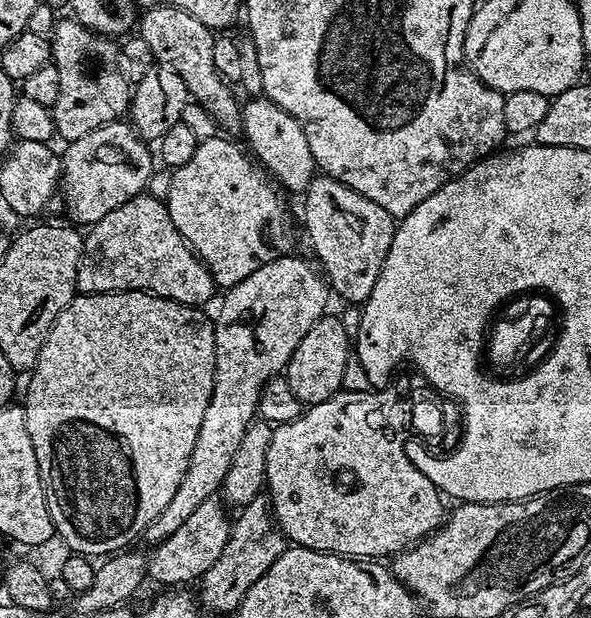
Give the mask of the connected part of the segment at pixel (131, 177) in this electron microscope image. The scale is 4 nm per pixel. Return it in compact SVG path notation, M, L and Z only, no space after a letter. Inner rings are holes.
M126 120L111 121L108 125L97 127L97 131L81 135L81 139L70 142L66 148L67 150L62 150L61 153L61 198L63 197L63 205L67 208L68 215L72 217L68 218L80 226L96 225L101 219L105 219L105 215L109 215L109 211L117 211L121 203L129 203L129 199L148 188L148 181L153 172L153 153L152 150L151 153L147 150L148 142L139 136L136 127Z

